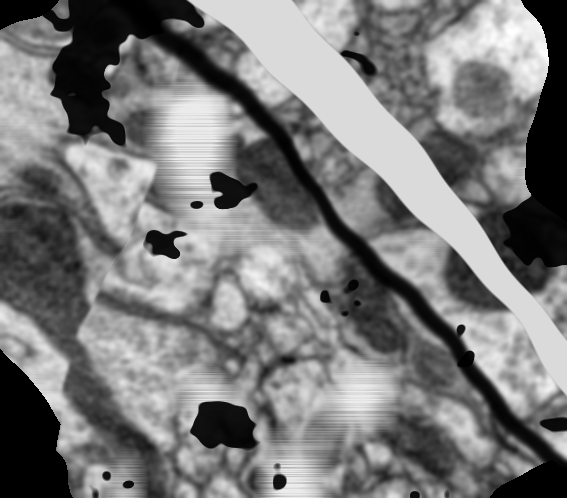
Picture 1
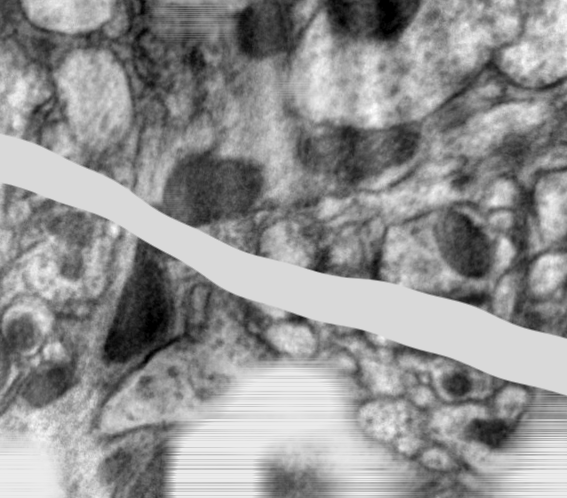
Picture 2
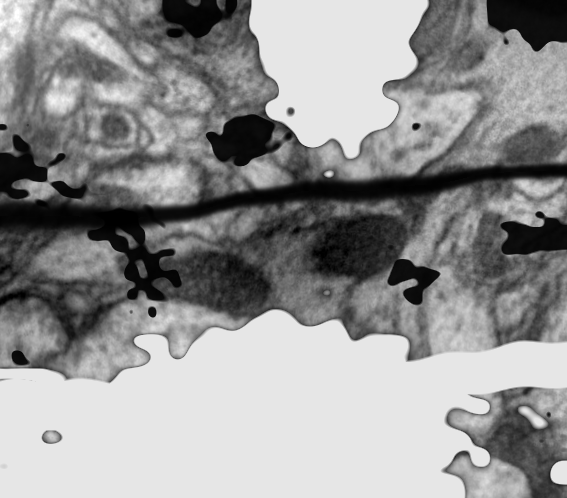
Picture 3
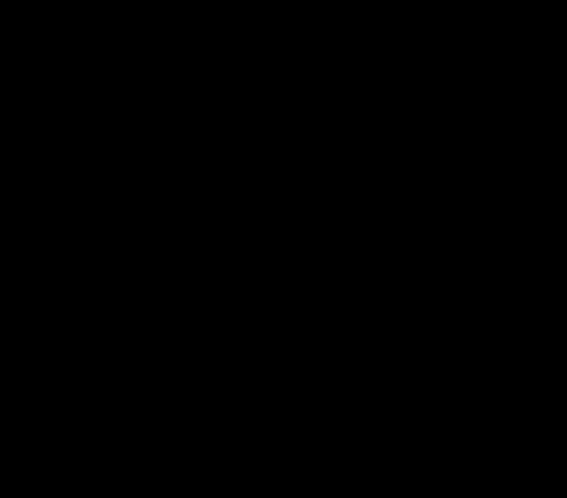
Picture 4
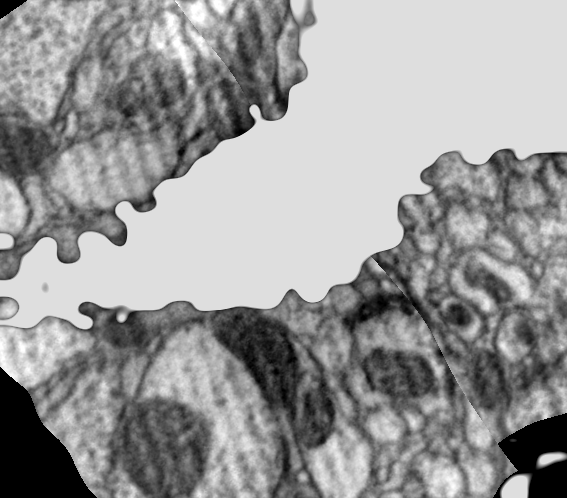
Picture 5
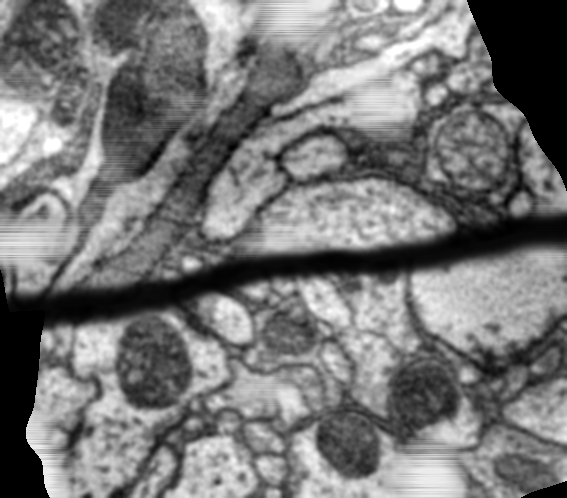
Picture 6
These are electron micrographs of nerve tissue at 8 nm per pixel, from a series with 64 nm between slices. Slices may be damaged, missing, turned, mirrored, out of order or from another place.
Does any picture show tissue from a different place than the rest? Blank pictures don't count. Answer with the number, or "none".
6

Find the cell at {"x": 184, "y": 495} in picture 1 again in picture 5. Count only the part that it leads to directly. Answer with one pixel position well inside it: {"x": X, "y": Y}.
{"x": 501, "y": 243}

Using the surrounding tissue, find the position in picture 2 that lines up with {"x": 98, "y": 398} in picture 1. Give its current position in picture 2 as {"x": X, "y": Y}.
{"x": 312, "y": 481}

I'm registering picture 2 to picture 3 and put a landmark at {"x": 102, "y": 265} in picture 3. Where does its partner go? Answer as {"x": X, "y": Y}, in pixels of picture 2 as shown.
{"x": 466, "y": 128}

